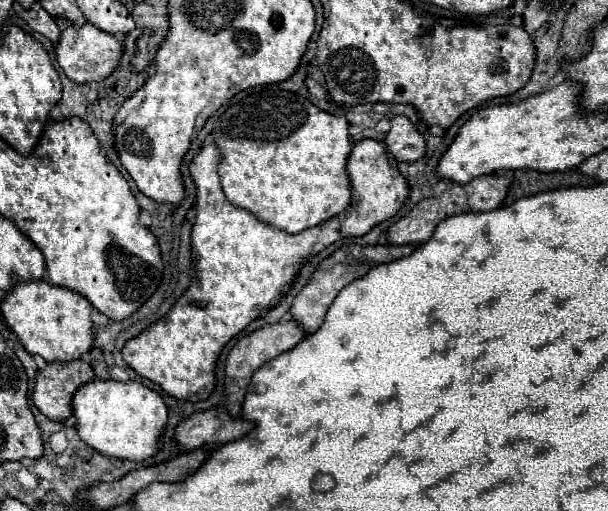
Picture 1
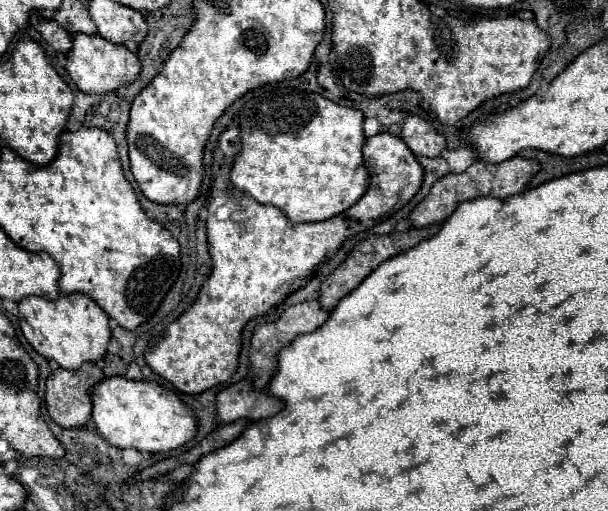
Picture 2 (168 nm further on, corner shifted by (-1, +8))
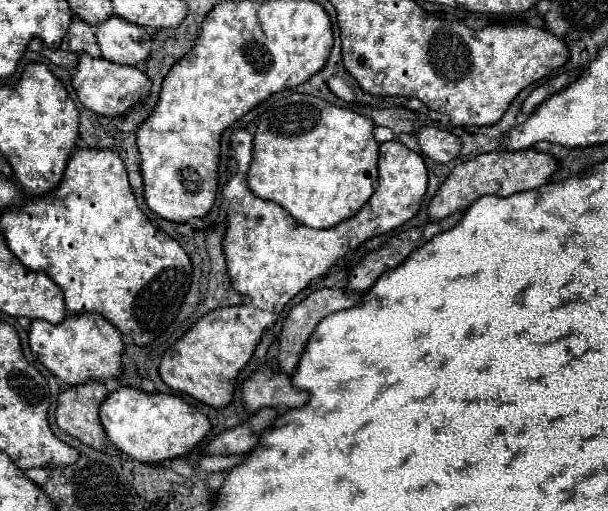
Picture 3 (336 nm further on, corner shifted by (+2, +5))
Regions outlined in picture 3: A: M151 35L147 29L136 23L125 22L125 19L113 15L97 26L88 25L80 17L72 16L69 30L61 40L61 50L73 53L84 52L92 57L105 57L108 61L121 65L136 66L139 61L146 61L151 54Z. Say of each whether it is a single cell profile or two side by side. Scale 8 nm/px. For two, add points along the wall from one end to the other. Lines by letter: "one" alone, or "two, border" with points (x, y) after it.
A: two, border (94, 26), (96, 43), (102, 56)

